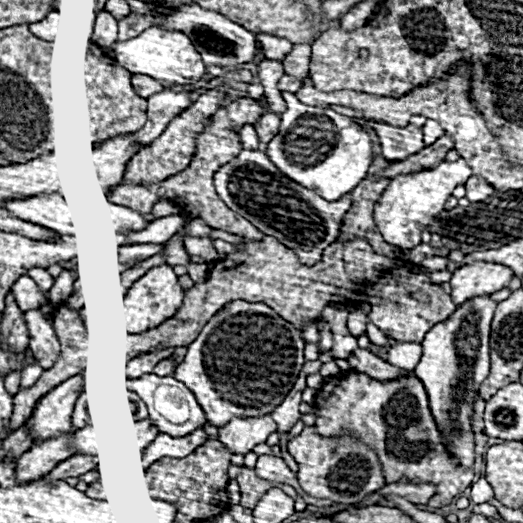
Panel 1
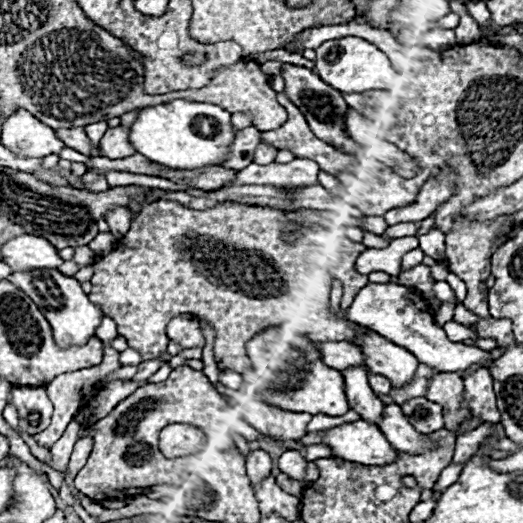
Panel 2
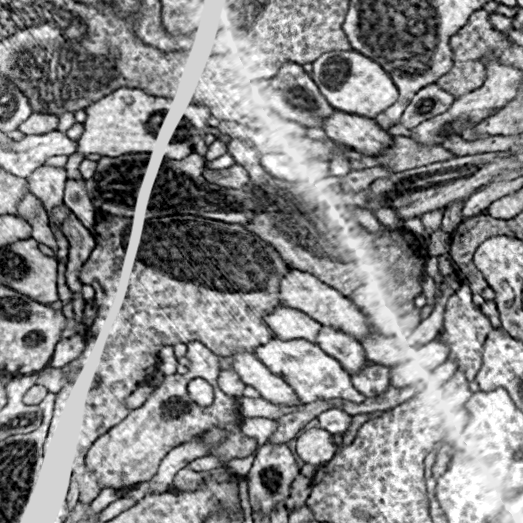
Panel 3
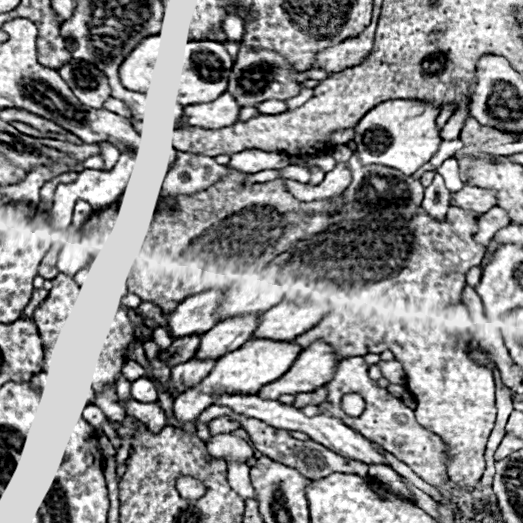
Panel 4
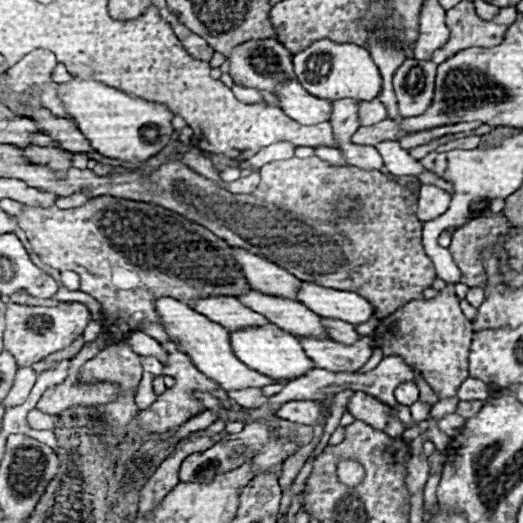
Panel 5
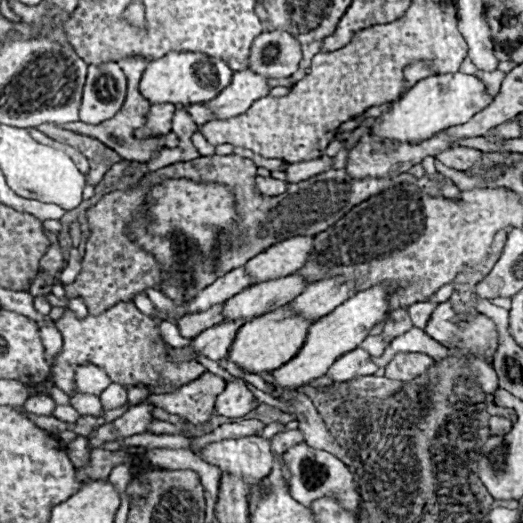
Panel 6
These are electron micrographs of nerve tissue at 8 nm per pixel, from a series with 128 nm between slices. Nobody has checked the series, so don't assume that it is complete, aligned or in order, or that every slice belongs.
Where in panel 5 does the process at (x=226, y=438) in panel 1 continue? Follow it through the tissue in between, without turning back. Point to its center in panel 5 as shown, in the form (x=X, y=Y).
(x=207, y=344)

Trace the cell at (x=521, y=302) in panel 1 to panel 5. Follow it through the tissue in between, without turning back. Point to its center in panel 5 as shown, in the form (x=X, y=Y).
(x=31, y=333)

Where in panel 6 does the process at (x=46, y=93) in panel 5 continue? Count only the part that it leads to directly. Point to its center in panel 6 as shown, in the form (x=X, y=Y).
(x=494, y=80)

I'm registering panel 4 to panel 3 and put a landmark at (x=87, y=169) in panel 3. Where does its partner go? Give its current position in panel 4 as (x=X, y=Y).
(x=426, y=184)

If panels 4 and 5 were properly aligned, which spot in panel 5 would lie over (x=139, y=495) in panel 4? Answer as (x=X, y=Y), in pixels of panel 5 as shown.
(x=404, y=491)

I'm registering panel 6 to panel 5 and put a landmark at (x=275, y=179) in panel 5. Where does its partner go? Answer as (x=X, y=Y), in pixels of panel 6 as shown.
(x=247, y=179)

